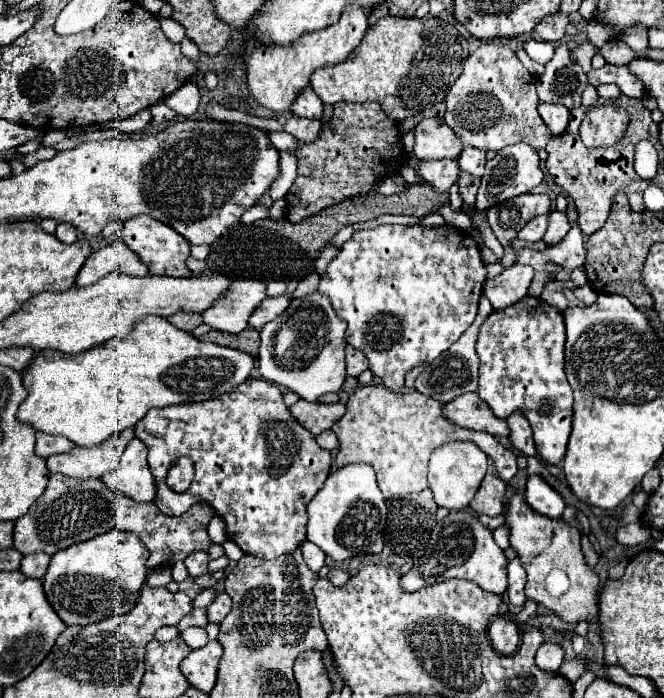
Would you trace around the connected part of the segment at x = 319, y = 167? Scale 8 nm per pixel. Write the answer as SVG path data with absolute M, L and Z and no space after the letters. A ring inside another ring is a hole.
M379 102L363 104L333 104L333 116L323 124L315 142L297 140L297 180L287 192L289 222L301 222L333 202L351 198L355 194L371 192L375 186L401 170L407 164L407 154L401 142L397 120L389 118Z

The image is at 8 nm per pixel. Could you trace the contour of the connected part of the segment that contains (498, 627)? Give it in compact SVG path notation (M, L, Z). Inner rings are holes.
M497 616L489 624L489 640L499 654L513 654L519 646L519 626L505 616Z

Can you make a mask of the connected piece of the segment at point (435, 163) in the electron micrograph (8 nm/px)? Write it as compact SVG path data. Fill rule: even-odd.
M419 160L415 166L417 174L433 186L433 190L447 194L451 192L453 184L457 182L457 174L459 174L459 166L455 160Z

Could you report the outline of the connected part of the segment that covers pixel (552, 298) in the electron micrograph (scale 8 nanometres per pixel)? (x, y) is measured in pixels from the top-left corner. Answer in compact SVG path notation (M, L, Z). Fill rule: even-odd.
M557 280L549 282L549 284L543 288L541 300L545 300L545 302L553 304L559 312L565 312L565 310L569 308L567 298L565 298L565 294L563 294L563 282L557 282Z

